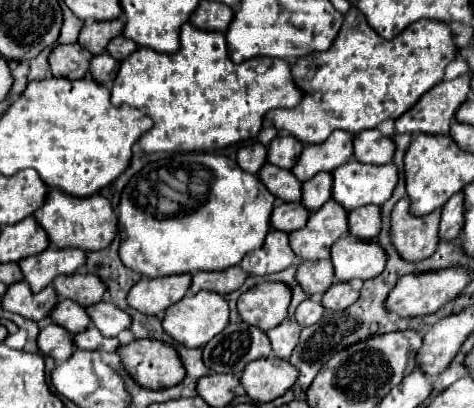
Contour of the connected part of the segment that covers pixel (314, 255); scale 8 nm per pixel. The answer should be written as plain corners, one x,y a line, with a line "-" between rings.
328,200
318,212
312,212
302,230
290,232
290,246
302,260
326,260
328,248
340,236
348,234
348,210

